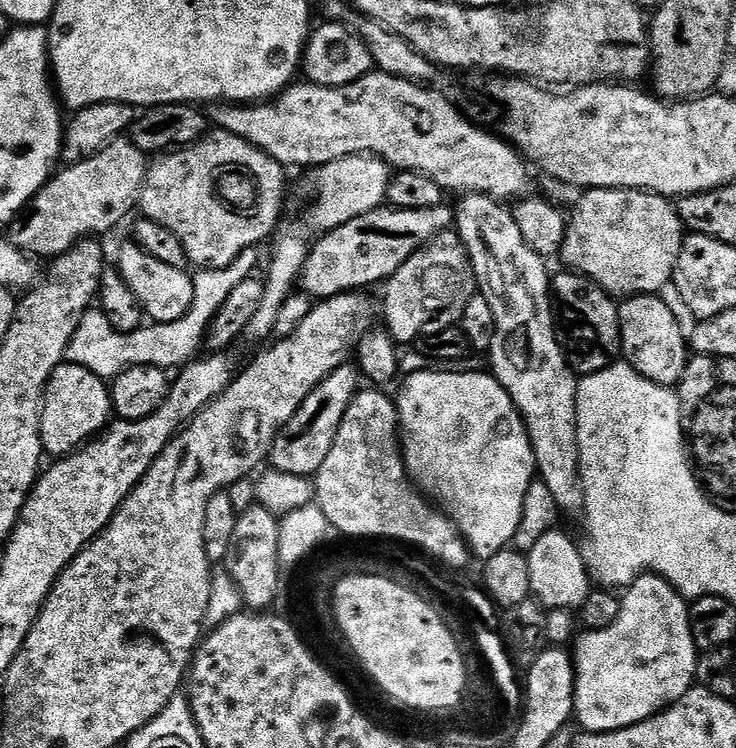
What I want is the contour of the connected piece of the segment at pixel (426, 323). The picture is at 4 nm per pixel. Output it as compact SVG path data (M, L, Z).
M449 230L436 236L427 247L415 251L385 283L384 290L385 329L396 343L403 344L415 343L425 335L455 327L465 313L467 303L478 294L479 284L468 248L458 232Z

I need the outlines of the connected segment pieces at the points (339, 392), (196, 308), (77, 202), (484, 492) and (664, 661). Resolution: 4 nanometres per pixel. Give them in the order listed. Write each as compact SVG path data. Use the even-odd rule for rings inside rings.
M351 363L343 364L334 370L317 388L298 406L294 418L276 435L272 444L270 464L282 474L315 477L316 472L326 462L326 454L330 454L330 446L334 446L334 438L338 434L338 426L342 426L342 418L346 418L346 410L350 402L361 391L362 376Z
M259 247L247 248L238 258L225 268L206 268L194 276L196 293L190 310L182 318L169 324L149 323L137 332L115 332L99 310L89 310L82 318L78 330L68 347L67 363L89 368L94 375L105 382L111 382L134 366L154 366L165 370L176 370L189 363L201 351L208 335L208 324L218 314L222 302L245 278L257 271L256 259L260 256Z
M121 138L82 162L61 167L12 221L13 246L36 258L55 258L89 234L110 231L137 211L149 163L149 157L131 138Z
M436 370L440 372L412 372L404 380L400 388L400 396L395 397L396 412L400 415L400 446L404 454L404 469L408 471L408 479L425 497L431 498L446 513L449 520L456 525L464 541L468 543L471 555L483 562L502 549L512 544L514 534L518 530L518 521L522 519L522 502L526 502L526 490L530 490L533 480L537 479L536 458L528 430L520 411L514 406L510 394L496 377L491 374L483 376L480 372L452 372L456 370Z
M645 574L640 576L633 584L629 584L623 593L620 601L621 612L612 625L606 626L605 629L596 631L585 631L584 637L575 641L576 652L574 651L574 663L576 665L576 707L574 709L575 719L580 719L581 729L584 732L613 732L614 730L622 730L634 726L638 722L642 722L646 718L656 715L657 712L664 711L669 704L672 704L678 698L682 698L694 686L696 680L696 661L698 659L698 649L694 638L692 637L692 627L690 626L690 618L688 610L689 601L685 600L676 587L668 580L663 580L661 576L653 576Z

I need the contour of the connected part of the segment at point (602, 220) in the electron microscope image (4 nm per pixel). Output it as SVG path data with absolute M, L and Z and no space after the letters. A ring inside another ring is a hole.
M589 188L581 196L584 197L567 217L568 229L559 254L559 259L564 260L563 267L589 276L613 298L663 293L663 288L672 284L686 235L677 205L669 197L642 188Z

